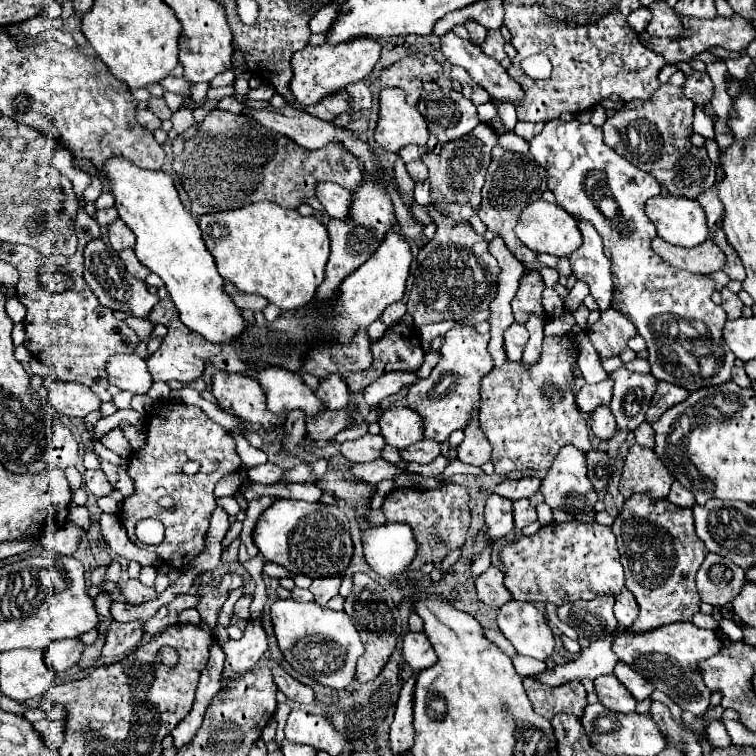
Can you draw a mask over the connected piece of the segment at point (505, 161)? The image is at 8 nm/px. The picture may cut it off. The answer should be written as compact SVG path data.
M505 151L499 159L493 159L489 169L487 169L487 177L485 177L485 185L483 185L483 203L479 209L479 217L485 223L485 227L489 231L493 231L493 235L501 237L507 245L507 249L515 255L517 261L521 261L525 267L533 267L537 253L533 253L531 249L527 249L525 245L521 245L521 241L515 235L515 225L519 221L521 211L535 199L541 199L543 191L547 191L547 177L545 177L545 169L541 169L541 165L537 165L531 157L531 153L509 153Z

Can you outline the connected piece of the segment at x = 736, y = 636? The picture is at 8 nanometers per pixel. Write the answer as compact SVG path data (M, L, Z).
M723 618L719 622L720 628L732 641L741 641L743 639L743 632L733 621Z

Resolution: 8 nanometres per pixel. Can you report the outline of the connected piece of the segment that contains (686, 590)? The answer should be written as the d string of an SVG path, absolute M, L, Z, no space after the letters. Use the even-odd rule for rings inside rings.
M633 495L615 517L611 531L617 537L621 565L625 569L625 587L635 595L641 609L629 631L643 633L661 625L691 621L701 603L695 573L709 553L695 533L691 509L677 507L667 499Z

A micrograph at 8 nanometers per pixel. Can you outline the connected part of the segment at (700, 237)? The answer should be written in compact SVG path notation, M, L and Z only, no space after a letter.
M657 195L645 203L645 215L655 225L657 235L671 245L693 247L709 239L705 211L695 199Z

